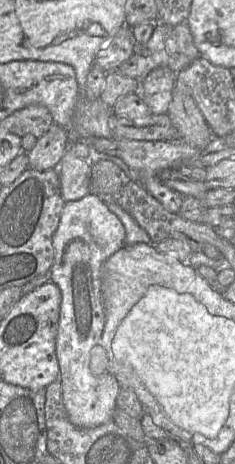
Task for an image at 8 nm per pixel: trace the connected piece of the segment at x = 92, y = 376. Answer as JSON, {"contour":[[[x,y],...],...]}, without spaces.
{"contour":[[[90,193],[80,200],[65,203],[53,236],[54,262],[51,267],[51,281],[58,286],[62,295],[56,352],[63,401],[70,422],[79,428],[94,428],[113,420],[117,408],[120,385],[115,376],[107,370],[108,355],[100,343],[106,321],[101,283],[104,262],[124,246],[125,229],[100,198]]]}

